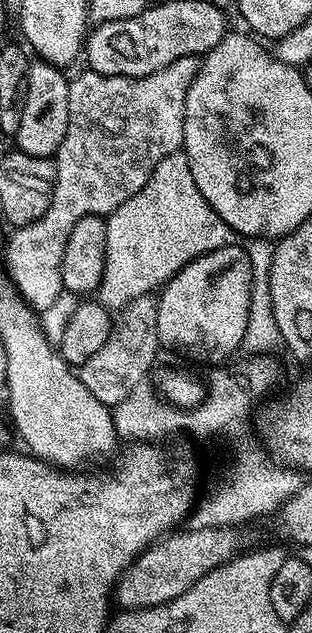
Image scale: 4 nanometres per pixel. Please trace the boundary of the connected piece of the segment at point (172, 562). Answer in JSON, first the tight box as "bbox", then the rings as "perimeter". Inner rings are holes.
{"bbox":[114,527,241,609],"perimeter":[[[235,527],[230,528],[193,528],[188,532],[176,530],[165,535],[159,542],[151,545],[132,565],[120,575],[114,589],[114,600],[121,609],[153,608],[170,602],[194,582],[198,582],[215,568],[229,564],[241,551],[240,536]]]}

